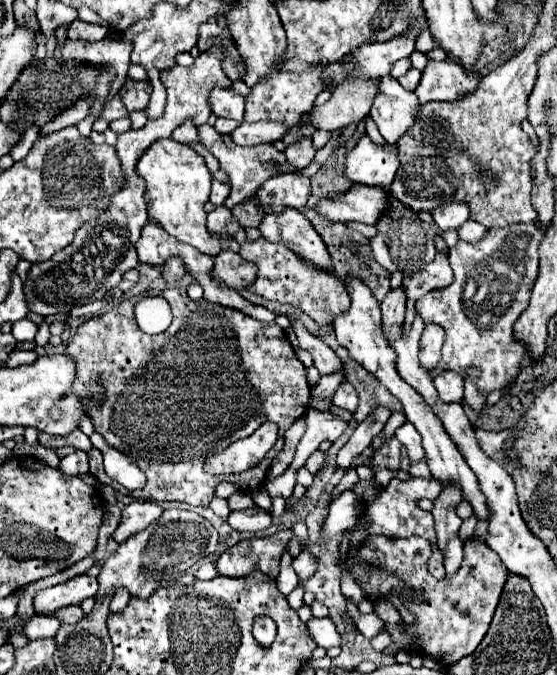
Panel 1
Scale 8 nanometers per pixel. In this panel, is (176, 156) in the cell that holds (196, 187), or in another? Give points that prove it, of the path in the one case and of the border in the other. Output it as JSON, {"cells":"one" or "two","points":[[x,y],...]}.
{"cells":"one","points":[[170,164]]}

